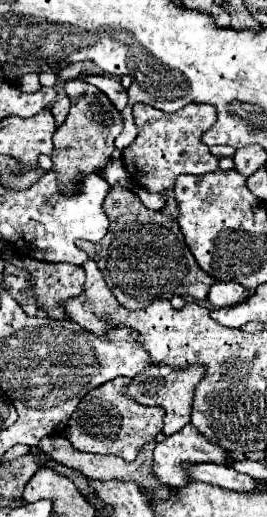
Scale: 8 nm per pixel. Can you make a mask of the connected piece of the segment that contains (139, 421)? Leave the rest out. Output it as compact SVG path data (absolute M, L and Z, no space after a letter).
M114 378L94 390L88 392L86 398L80 400L78 410L70 418L66 426L68 440L76 450L94 452L94 454L118 454L124 460L134 460L140 448L154 440L162 432L164 410L140 406L134 400L122 394L122 388L128 386L128 378Z

